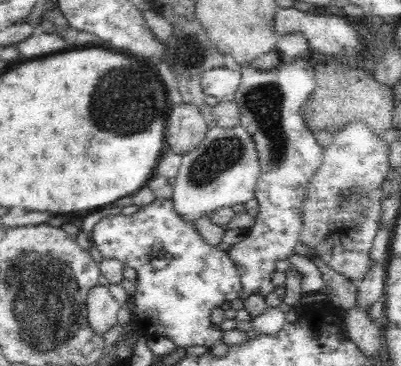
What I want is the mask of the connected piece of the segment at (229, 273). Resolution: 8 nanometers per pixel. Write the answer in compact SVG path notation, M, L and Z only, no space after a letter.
M155 198L149 205L129 209L121 215L107 215L98 221L89 233L96 250L105 259L117 259L138 273L134 293L133 319L139 333L146 337L163 336L171 339L177 348L192 345L206 345L208 349L222 340L222 330L212 324L213 309L225 301L233 301L242 291L242 281L235 262L225 251L208 245L193 222L185 221L173 208L171 199Z

